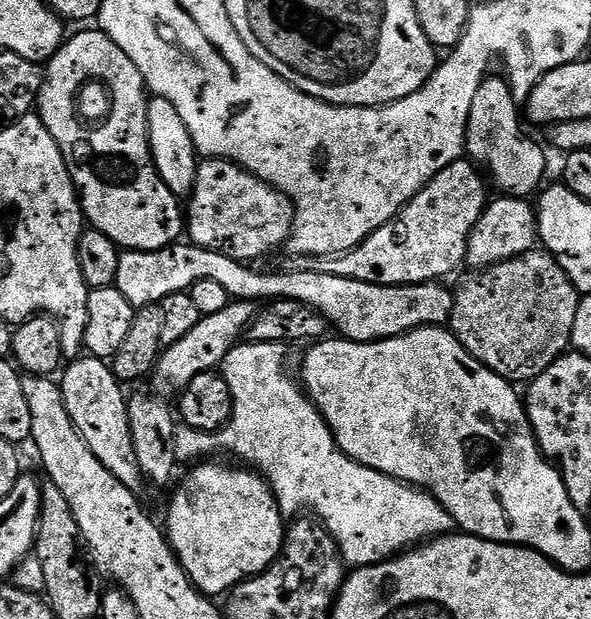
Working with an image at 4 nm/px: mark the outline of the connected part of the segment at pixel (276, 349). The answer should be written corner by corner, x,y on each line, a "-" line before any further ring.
272,341
239,343
231,349
220,366
222,378
228,383
228,391
232,391
234,406
230,421
216,433
179,428
174,439
179,462
201,462
217,449
239,457
242,460
239,462
245,463
251,470
266,478
267,485
274,493
274,500
278,502
278,508
283,514
298,515
309,511
315,518
320,519
334,536
343,562
350,567
378,565
411,547
421,546
424,539
447,536
455,528
454,520
431,493
364,467
359,461
353,461
342,452
326,421
318,414
318,408
306,396
303,386
286,374
286,353
282,349
285,348
281,344

